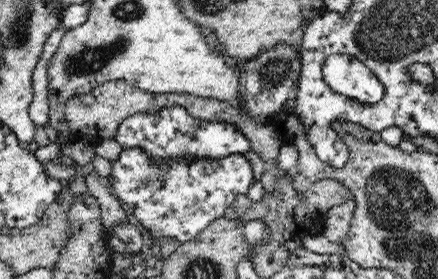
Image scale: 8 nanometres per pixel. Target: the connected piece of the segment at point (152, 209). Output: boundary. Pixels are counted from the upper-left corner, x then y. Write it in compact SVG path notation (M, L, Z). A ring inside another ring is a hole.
M123 148L118 156L118 159L112 161L111 172L105 180L106 185L109 188L112 188L112 192L115 192L115 194L117 194L116 196L119 196L119 200L123 200L127 206L133 208L133 214L137 217L137 220L141 222L141 226L143 226L145 230L148 229L153 238L157 238L158 246L160 246L158 239L161 237L170 236L171 238L177 238L177 240L181 241L181 243L188 242L188 240L195 238L197 234L202 230L205 230L205 228L207 228L213 220L223 217L227 207L231 206L234 199L239 196L239 194L247 194L247 190L249 190L249 186L253 184L253 181L253 169L251 168L251 164L247 162L243 155L235 154L225 156L225 158L218 160L211 160L210 158L197 158L197 160L191 159L189 161L183 158L173 158L162 162L152 162L152 160L150 160L150 156L148 156L142 148Z

